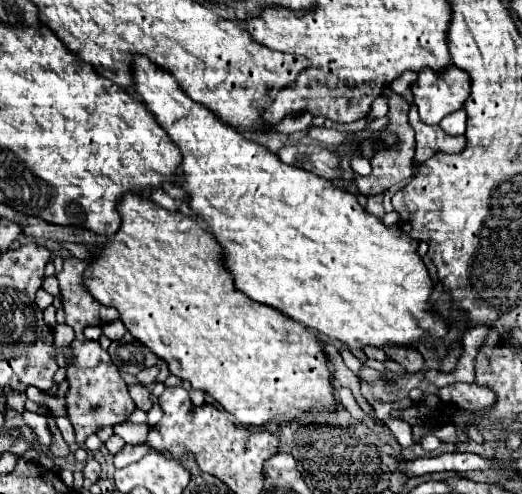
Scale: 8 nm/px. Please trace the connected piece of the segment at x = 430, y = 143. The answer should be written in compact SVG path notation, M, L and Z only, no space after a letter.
M415 105L409 109L409 123L415 129L415 139L417 139L417 151L415 159L423 163L429 159L433 153L443 151L443 153L459 153L465 147L465 137L451 137L443 133L441 125L427 125L419 119L419 113Z

